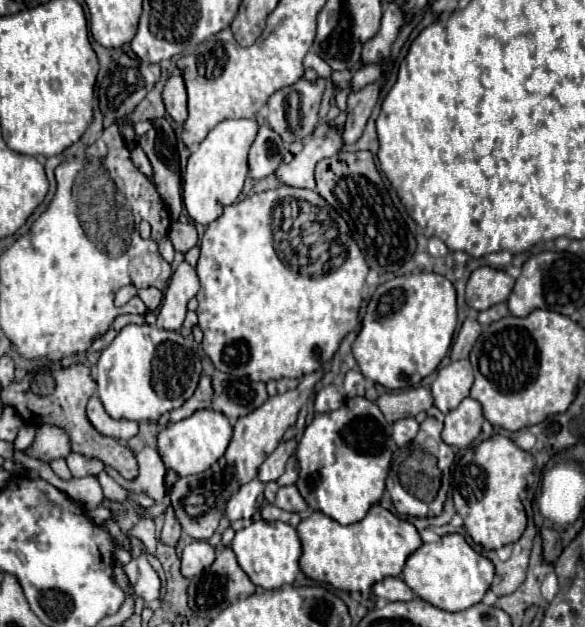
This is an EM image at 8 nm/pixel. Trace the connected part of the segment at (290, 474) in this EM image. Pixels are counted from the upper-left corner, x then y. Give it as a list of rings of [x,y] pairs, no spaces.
[[[293,455],[289,461],[287,461],[287,467],[285,467],[285,473],[277,479],[277,485],[279,487],[285,487],[285,485],[293,485],[299,477],[299,467],[297,467],[297,457]]]

